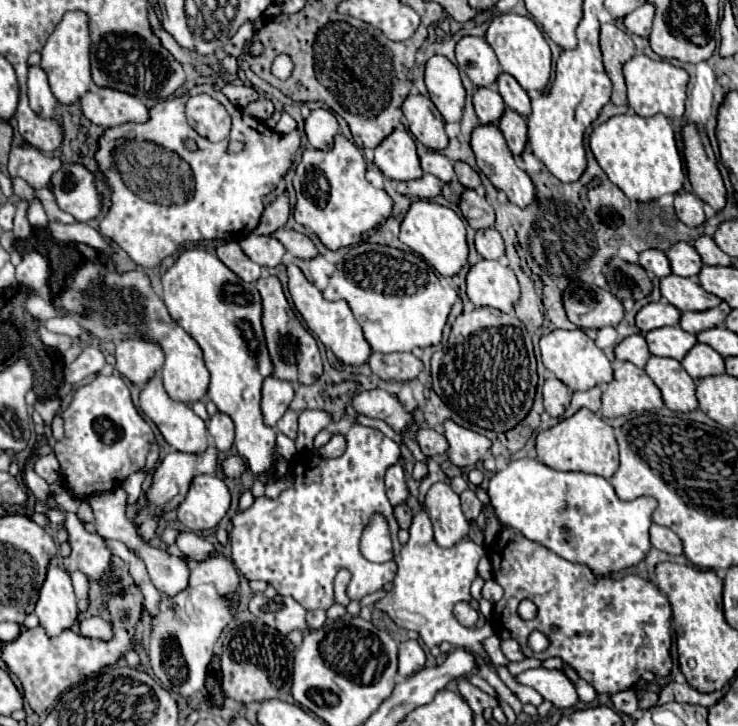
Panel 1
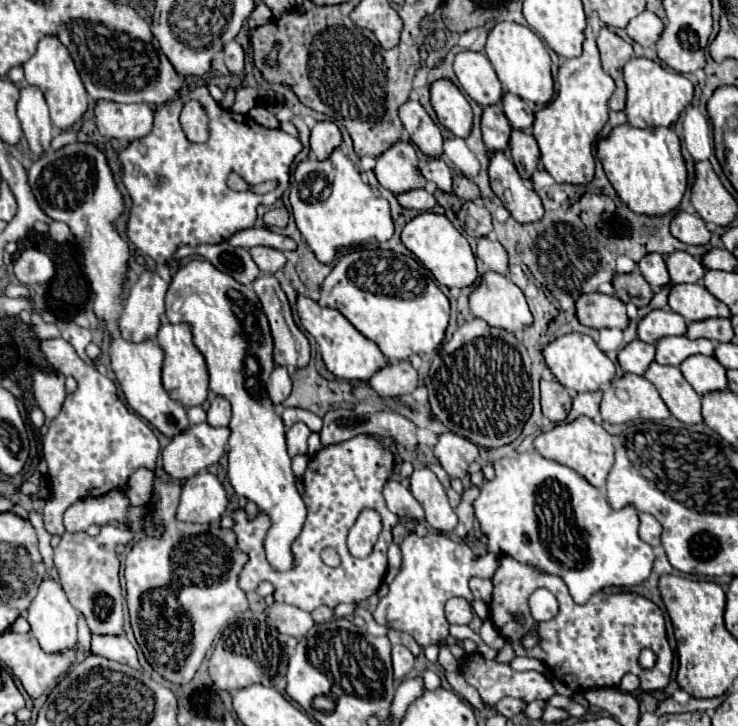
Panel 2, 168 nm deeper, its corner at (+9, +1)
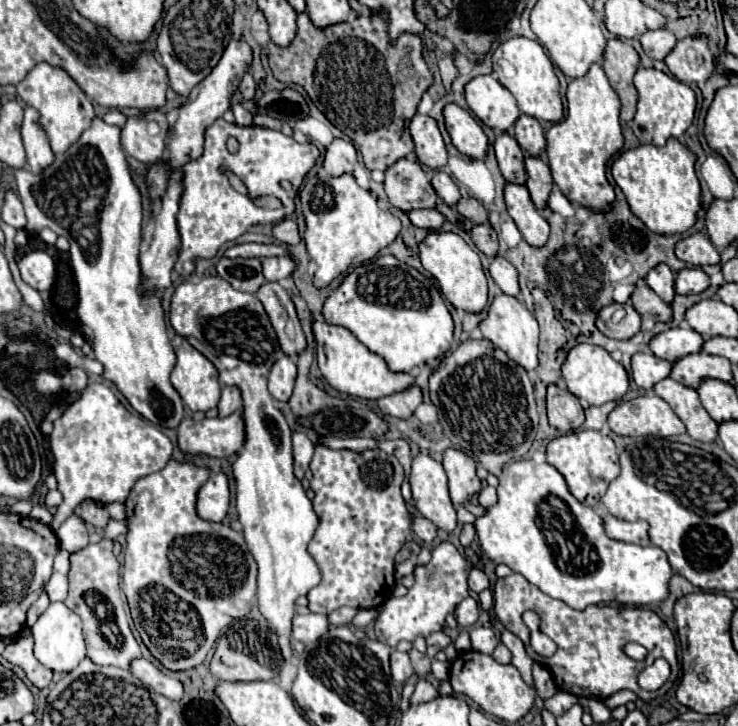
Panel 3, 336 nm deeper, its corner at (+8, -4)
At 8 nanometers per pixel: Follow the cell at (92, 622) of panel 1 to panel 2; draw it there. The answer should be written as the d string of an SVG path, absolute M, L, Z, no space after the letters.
M110 635L92 637L92 651L106 659L112 659L112 661L118 661L118 663L124 663L124 665L130 665L130 667L142 671L138 653L126 637L110 637Z

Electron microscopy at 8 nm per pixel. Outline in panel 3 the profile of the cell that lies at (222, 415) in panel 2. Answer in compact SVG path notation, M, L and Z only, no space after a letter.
M225 386L221 390L221 400L219 400L219 418L225 418L229 414L233 414L235 410L241 408L241 396L237 392L237 388L233 386Z

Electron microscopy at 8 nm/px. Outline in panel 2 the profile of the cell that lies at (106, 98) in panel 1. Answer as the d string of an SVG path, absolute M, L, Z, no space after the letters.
M98 101L94 113L98 131L104 137L112 137L122 143L132 143L134 139L142 139L152 131L154 111L146 103L124 105L112 101Z

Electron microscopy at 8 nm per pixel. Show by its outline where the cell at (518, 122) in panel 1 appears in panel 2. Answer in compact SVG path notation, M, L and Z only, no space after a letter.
M514 129L510 135L510 155L512 155L512 161L514 161L520 177L524 181L530 181L532 175L536 173L538 161L540 161L538 143L536 143L536 139L532 139L532 133Z

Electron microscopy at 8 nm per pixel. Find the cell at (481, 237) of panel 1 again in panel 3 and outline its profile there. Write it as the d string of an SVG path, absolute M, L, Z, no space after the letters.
M495 256L491 258L491 264L489 264L489 274L491 278L495 280L495 284L505 292L505 294L511 294L511 296L517 296L519 294L519 284L517 284L517 270L513 268L513 264L509 260L505 260L503 256Z

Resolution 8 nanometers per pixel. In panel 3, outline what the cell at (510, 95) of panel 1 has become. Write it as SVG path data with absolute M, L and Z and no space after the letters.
M521 114L513 126L513 136L529 156L541 156L545 150L545 134L537 118Z

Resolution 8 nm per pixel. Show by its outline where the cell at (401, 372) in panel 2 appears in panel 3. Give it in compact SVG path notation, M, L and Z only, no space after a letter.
M417 384L405 388L403 392L395 392L391 396L383 396L377 400L377 406L385 412L385 414L391 414L391 416L397 416L397 418L409 418L415 408L421 404L423 396L421 396L421 390Z

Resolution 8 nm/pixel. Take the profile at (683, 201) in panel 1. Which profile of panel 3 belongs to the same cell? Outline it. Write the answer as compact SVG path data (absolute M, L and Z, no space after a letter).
M695 232L695 234L679 240L675 246L675 254L677 254L677 258L681 258L689 264L695 264L695 266L719 264L717 248L701 232Z

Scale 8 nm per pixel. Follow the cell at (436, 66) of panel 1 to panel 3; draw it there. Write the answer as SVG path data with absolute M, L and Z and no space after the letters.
M451 102L445 104L443 116L453 146L469 158L483 158L487 150L487 136L481 130L479 122L473 118L473 114Z

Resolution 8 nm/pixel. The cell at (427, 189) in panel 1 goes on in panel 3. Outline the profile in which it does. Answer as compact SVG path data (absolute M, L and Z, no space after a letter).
M421 208L421 210L411 210L409 220L425 230L439 230L441 224L445 222L445 216L441 212L437 212L435 208Z

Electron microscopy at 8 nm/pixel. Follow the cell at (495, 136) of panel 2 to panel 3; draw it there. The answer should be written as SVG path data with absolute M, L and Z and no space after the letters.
M499 132L495 138L495 156L501 168L501 174L507 182L525 184L525 166L523 166L523 150L517 140L509 132Z

